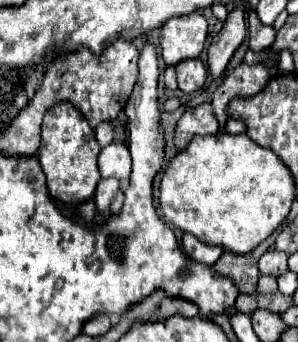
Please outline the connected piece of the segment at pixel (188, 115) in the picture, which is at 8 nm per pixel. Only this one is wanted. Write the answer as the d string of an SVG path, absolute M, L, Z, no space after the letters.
M204 102L196 108L186 108L186 112L182 114L182 118L176 124L174 130L174 144L178 150L186 148L190 138L196 134L216 134L220 128L218 118L212 110L212 104Z

